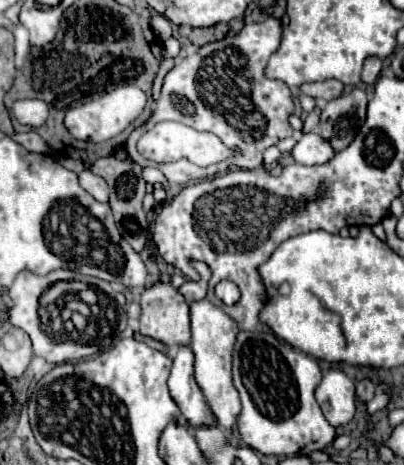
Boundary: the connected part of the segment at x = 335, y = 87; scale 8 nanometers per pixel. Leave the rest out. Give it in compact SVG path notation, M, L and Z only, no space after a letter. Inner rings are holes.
M323 80L323 82L307 82L301 86L301 92L313 98L325 98L333 100L335 96L341 96L345 86L339 80Z

